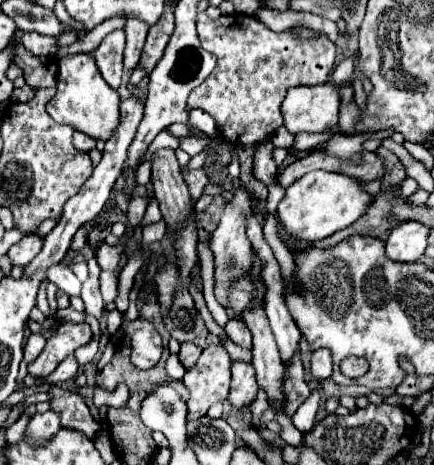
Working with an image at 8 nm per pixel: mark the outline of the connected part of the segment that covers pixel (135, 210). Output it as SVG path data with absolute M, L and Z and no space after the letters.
M133 198L129 202L129 212L127 212L127 218L129 218L129 224L131 226L137 226L145 214L145 208L147 204L141 204L141 198Z

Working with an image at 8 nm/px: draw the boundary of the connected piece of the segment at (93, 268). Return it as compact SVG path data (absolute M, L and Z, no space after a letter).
M93 257L89 260L89 278L87 278L87 282L83 282L83 288L81 288L85 312L95 318L101 318L101 314L103 314L103 298L99 292L99 272L101 272L101 268Z

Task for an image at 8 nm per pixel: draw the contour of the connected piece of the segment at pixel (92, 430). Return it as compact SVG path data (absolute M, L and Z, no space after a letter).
M59 386L49 388L53 400L51 400L51 410L61 416L61 426L69 430L79 430L83 432L89 440L95 440L97 434L107 434L99 422L89 412L89 406L81 398L81 394L63 390Z

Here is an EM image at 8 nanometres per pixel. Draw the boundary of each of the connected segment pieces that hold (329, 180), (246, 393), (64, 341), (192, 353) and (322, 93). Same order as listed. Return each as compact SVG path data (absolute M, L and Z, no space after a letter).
M315 170L299 178L285 190L283 200L277 206L277 216L287 234L299 240L317 242L323 240L325 236L331 236L337 230L351 226L369 210L371 202L373 196L361 186L359 180L335 172L331 174L325 170Z
M233 362L231 366L231 388L227 400L235 408L245 408L257 398L257 380L251 364L245 362Z
M61 322L55 334L47 338L47 344L39 354L39 358L27 364L29 374L37 378L47 378L65 356L73 354L79 346L85 346L91 340L91 336L93 336L91 328L85 322L81 324Z
M183 342L181 344L181 348L179 348L179 360L181 360L181 364L185 368L191 368L197 362L199 356L201 356L201 348L197 348L193 342Z
M331 82L291 88L281 106L285 128L291 134L325 132L337 124L339 104L339 88Z

